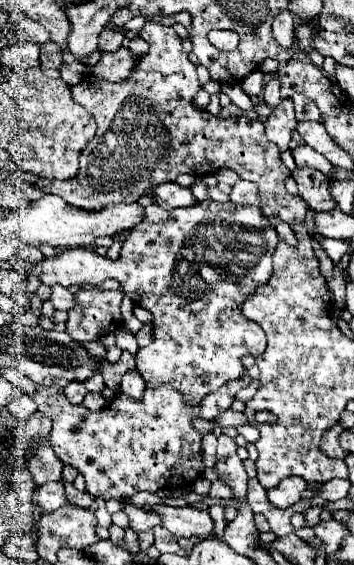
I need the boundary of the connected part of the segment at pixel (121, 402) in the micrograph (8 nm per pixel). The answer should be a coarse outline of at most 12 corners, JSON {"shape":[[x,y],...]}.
{"shape":[[249,374],[197,406],[175,388],[117,392],[93,412],[27,394],[89,494],[189,490],[205,472],[193,418],[215,420]]}

